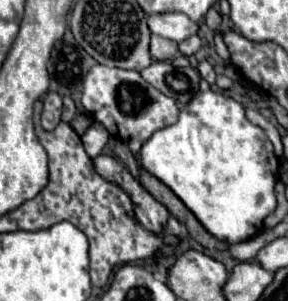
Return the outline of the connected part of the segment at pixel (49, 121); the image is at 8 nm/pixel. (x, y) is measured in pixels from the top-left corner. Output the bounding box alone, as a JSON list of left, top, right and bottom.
[41,92,61,130]

